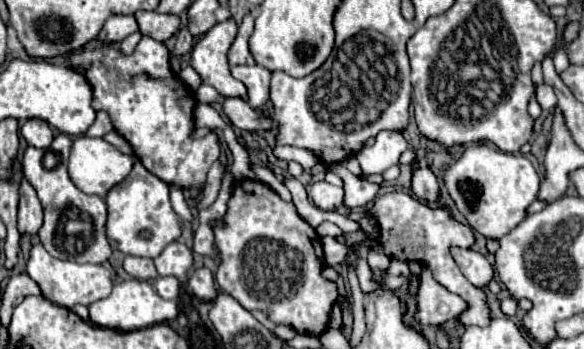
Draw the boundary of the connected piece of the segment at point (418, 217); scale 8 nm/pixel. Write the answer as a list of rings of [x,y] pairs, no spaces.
[[[390,192],[390,194],[376,198],[372,210],[374,210],[378,226],[380,226],[380,236],[378,236],[378,240],[366,240],[368,248],[372,246],[378,252],[384,252],[386,256],[396,258],[396,260],[406,260],[406,262],[418,260],[422,264],[428,264],[432,268],[434,278],[444,288],[462,296],[468,302],[468,308],[460,314],[460,322],[464,326],[470,326],[470,324],[486,326],[486,322],[490,322],[490,312],[486,306],[484,292],[480,288],[476,288],[474,284],[466,282],[466,278],[458,270],[454,258],[450,258],[450,246],[470,248],[474,244],[474,234],[468,226],[456,222],[450,216],[450,210],[442,210],[442,208],[432,210],[430,206],[424,206],[414,196],[404,194],[404,192]]]

